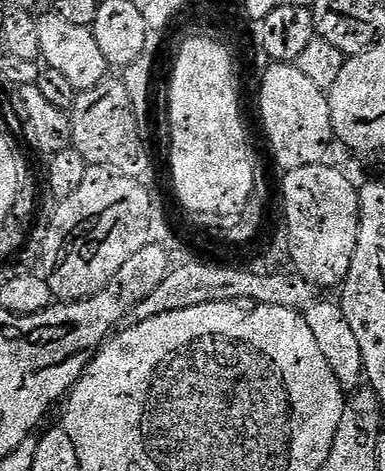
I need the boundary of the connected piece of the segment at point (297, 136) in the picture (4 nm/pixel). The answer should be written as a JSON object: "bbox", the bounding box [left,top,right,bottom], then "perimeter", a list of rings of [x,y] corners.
{"bbox":[259,62,334,173],"perimeter":[[[271,62],[267,66],[259,84],[259,118],[274,164],[280,173],[285,173],[322,163],[326,159],[325,149],[334,139],[326,93],[315,86],[294,63]]]}

